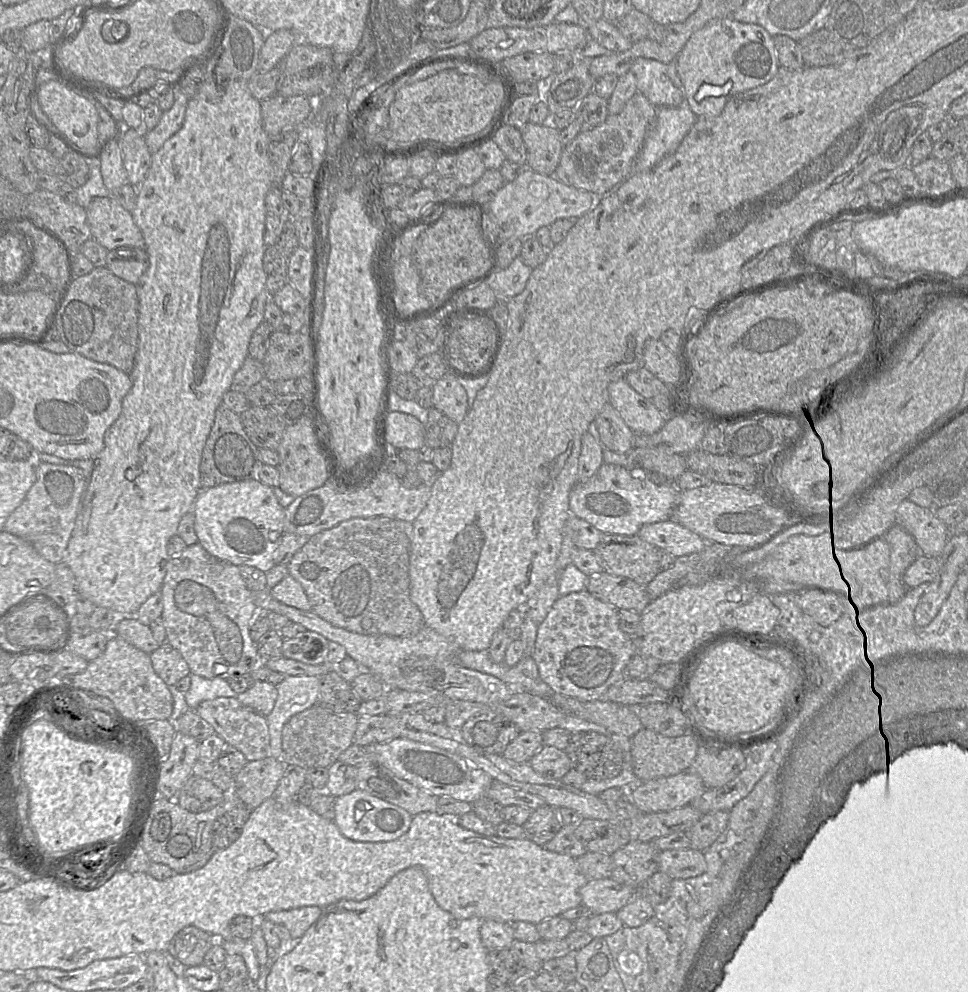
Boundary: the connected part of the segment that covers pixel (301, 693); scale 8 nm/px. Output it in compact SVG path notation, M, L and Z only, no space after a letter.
M285 676L277 686L274 708L266 716L270 748L269 757L282 757L282 730L289 719L318 703L320 678L317 676Z

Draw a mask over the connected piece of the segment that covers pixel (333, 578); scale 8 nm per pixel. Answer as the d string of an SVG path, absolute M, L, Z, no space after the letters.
M385 516L352 518L310 537L286 565L303 587L313 613L336 627L364 635L410 637L425 622L410 598L409 560L413 523Z

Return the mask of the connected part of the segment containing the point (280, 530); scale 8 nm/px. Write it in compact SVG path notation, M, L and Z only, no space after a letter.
M250 479L233 483L225 483L202 490L200 482L200 493L198 494L196 500L194 501L192 511L195 516L194 530L198 537L198 542L213 557L217 558L220 561L229 562L237 566L241 565L253 566L264 572L267 572L275 565L274 552L280 545L282 535L284 534L285 508L279 504L272 487L263 484L258 479Z

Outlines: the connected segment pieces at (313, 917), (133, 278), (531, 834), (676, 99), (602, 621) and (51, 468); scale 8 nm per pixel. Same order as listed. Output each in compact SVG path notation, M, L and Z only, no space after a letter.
M305 906L290 910L271 911L262 918L274 924L284 925L290 932L293 941L301 939L305 932L321 916L323 909L318 906Z
M132 249L133 257L122 258L118 251L109 250L105 267L117 277L136 285L147 270L149 259L145 249Z
M544 805L533 810L522 827L524 838L544 846L561 829L562 822L557 809Z
M638 58L630 71L635 75L637 91L641 92L656 107L677 107L684 100L684 92L677 88L668 75L667 65L654 59Z
M586 589L559 596L545 619L538 625L535 647L532 654L541 679L554 693L579 701L603 699L610 686L625 678L625 668L636 654L634 639L619 627L618 611L591 595Z
M35 462L36 481L22 503L9 515L3 530L29 542L46 560L63 562L75 521L87 473L79 468Z

